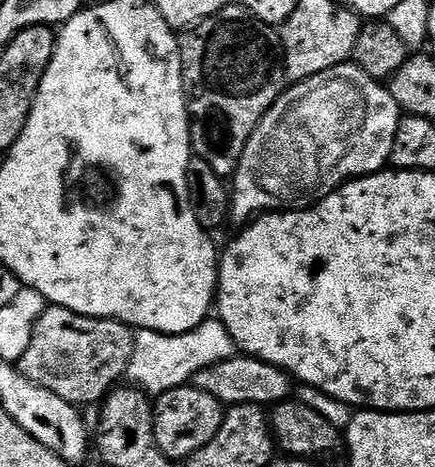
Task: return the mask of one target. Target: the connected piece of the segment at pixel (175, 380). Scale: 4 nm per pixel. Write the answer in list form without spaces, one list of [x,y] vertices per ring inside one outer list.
[[[209,318],[189,333],[183,334],[135,330],[133,360],[129,360],[125,378],[130,385],[142,390],[144,394],[158,396],[179,386],[188,385],[197,372],[234,357],[236,352],[237,347],[232,336],[217,318]]]

